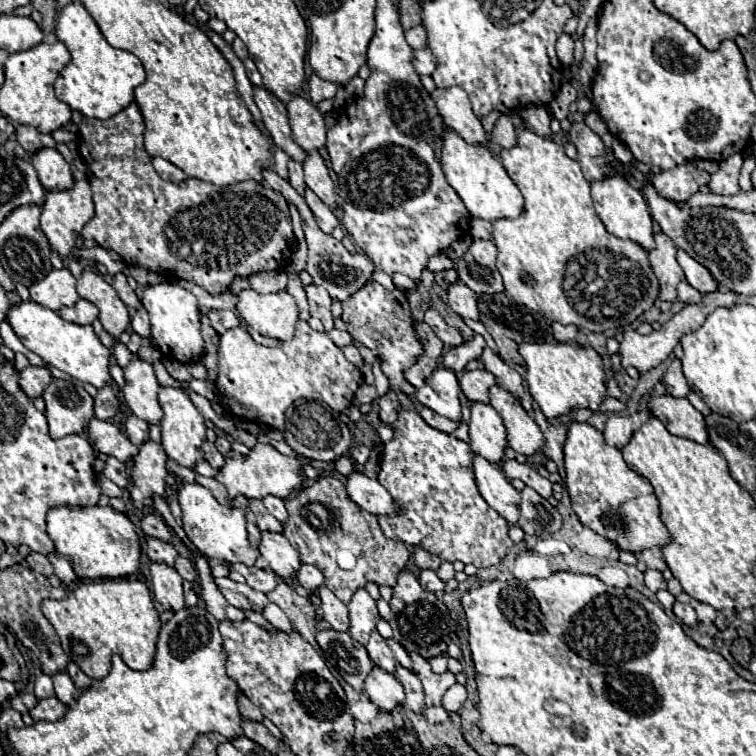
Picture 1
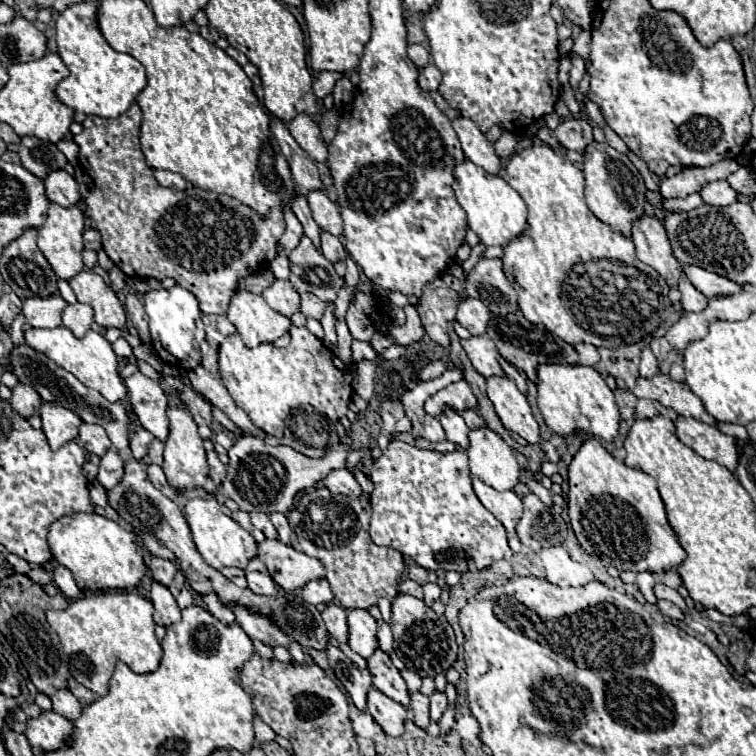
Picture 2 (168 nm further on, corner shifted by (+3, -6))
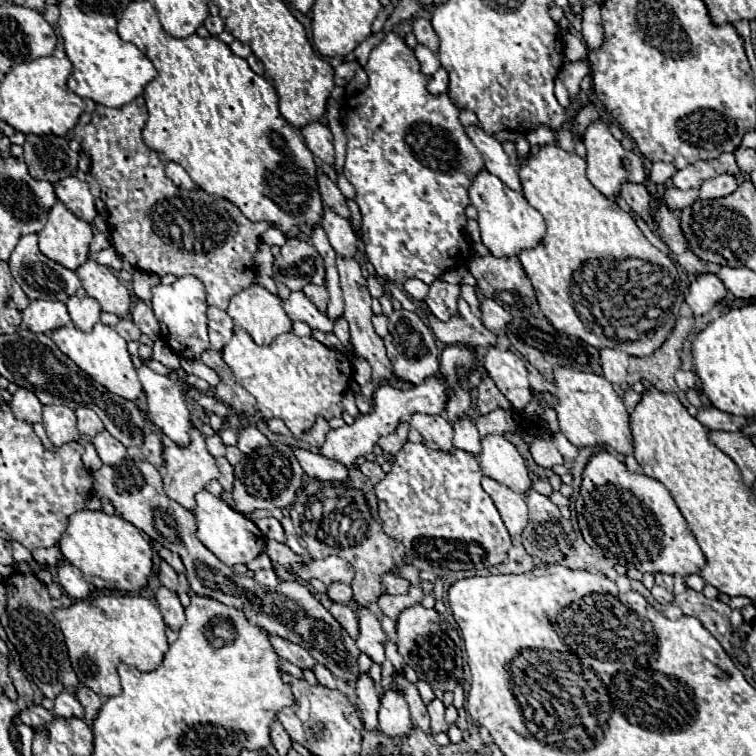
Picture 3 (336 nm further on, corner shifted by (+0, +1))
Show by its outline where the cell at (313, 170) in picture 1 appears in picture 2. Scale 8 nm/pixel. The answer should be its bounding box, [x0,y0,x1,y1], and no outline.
[308,191,342,237]

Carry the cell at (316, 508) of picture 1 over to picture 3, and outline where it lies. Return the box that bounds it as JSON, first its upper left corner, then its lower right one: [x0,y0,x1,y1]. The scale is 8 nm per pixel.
[289,470,405,606]

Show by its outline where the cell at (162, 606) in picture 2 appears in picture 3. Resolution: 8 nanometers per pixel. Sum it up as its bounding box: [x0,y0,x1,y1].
[155,586,187,630]

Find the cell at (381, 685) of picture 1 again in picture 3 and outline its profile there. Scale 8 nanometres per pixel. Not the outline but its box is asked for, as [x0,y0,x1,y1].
[379,690,413,738]

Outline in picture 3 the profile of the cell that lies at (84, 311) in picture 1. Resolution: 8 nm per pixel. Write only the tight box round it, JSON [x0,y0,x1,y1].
[67,296,101,332]

